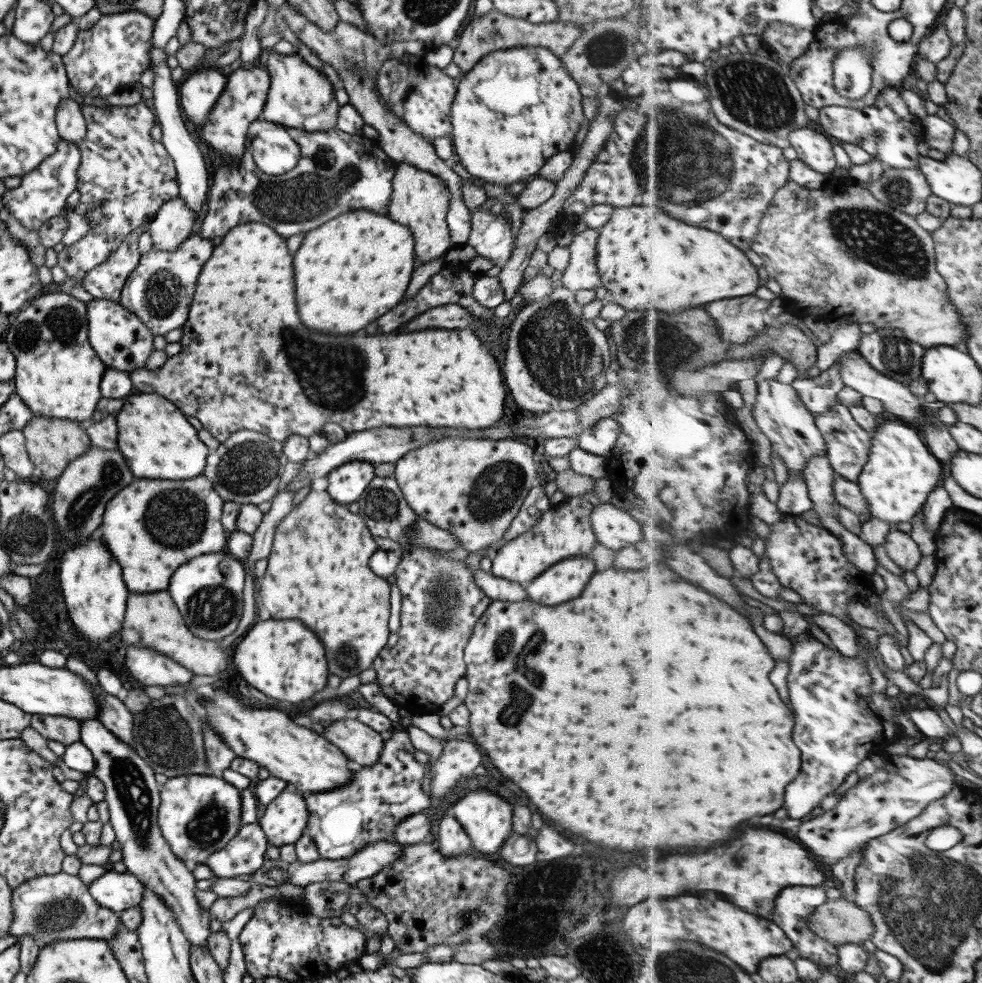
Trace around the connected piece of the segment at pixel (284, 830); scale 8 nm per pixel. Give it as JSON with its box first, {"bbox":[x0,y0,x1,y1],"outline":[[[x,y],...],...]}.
{"bbox":[256,790,307,847],"outline":[[[283,790],[266,805],[263,816],[256,821],[268,845],[281,847],[295,844],[304,833],[307,810],[302,795]]]}

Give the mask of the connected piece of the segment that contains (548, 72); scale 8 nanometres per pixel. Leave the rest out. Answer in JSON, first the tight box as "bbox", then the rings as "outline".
{"bbox":[450,47,584,184],"outline":[[[511,47],[494,50],[460,76],[450,107],[453,158],[484,182],[517,184],[529,181],[554,154],[571,149],[574,134],[584,121],[578,84],[562,67],[560,57],[541,47]]]}

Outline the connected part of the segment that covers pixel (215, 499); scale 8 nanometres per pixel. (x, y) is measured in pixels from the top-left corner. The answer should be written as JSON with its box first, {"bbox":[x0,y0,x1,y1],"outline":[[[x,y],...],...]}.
{"bbox":[96,476,227,592],"outline":[[[204,476],[175,482],[135,480],[110,500],[96,535],[118,562],[129,592],[165,590],[167,576],[183,560],[225,549],[227,532],[220,523],[224,501]]]}

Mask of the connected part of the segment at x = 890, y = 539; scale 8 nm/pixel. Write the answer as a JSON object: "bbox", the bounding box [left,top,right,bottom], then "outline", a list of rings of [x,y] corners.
{"bbox":[884,528,923,571],"outline":[[[894,528],[887,535],[884,548],[890,559],[903,570],[914,571],[923,558],[919,543],[910,533]]]}

